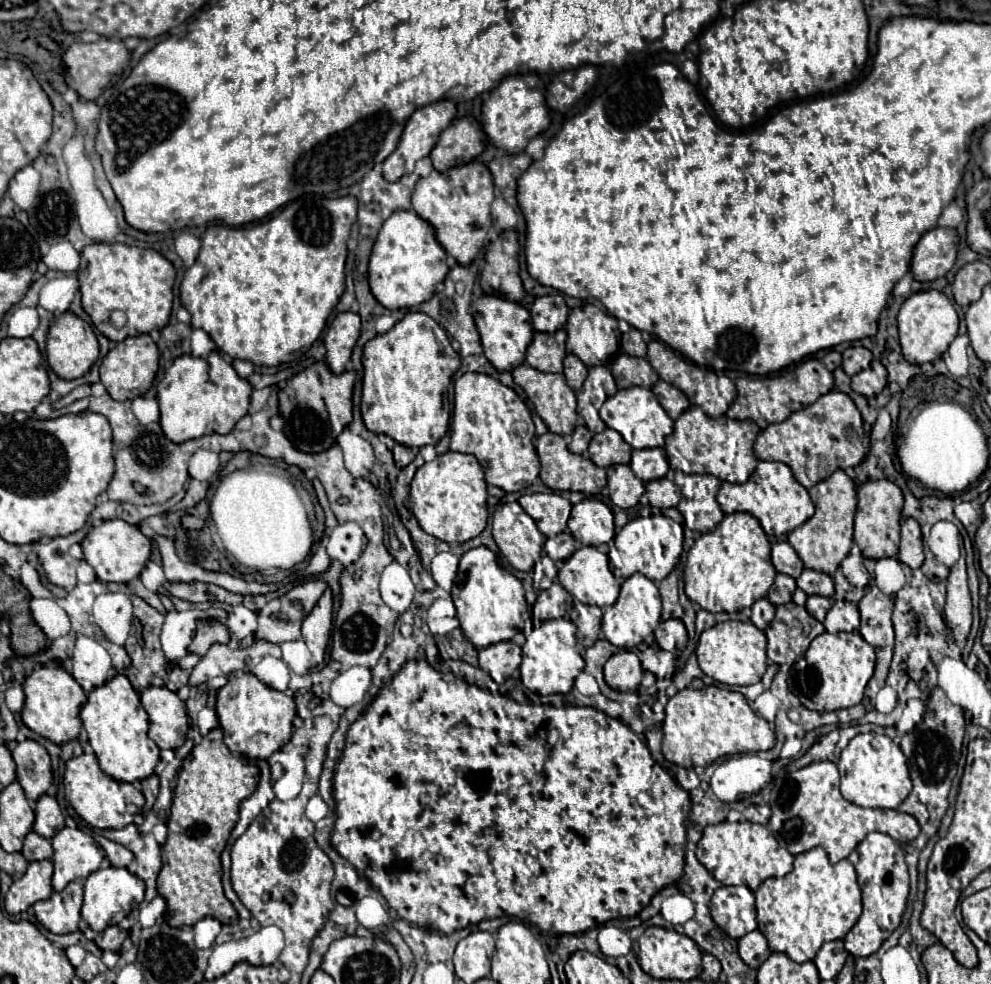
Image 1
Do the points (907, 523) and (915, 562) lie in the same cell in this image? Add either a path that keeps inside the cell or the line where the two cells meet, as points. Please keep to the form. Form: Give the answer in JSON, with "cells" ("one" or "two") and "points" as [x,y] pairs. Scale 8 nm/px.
{"cells":"one","points":[[908,548]]}

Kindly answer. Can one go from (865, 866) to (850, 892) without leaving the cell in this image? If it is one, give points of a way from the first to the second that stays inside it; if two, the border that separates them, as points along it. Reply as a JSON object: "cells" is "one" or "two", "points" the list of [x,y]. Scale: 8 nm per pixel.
{"cells":"two","points":[[843,940],[846,934],[854,927],[854,924],[856,924],[863,910],[857,872],[854,865],[848,859]]}

